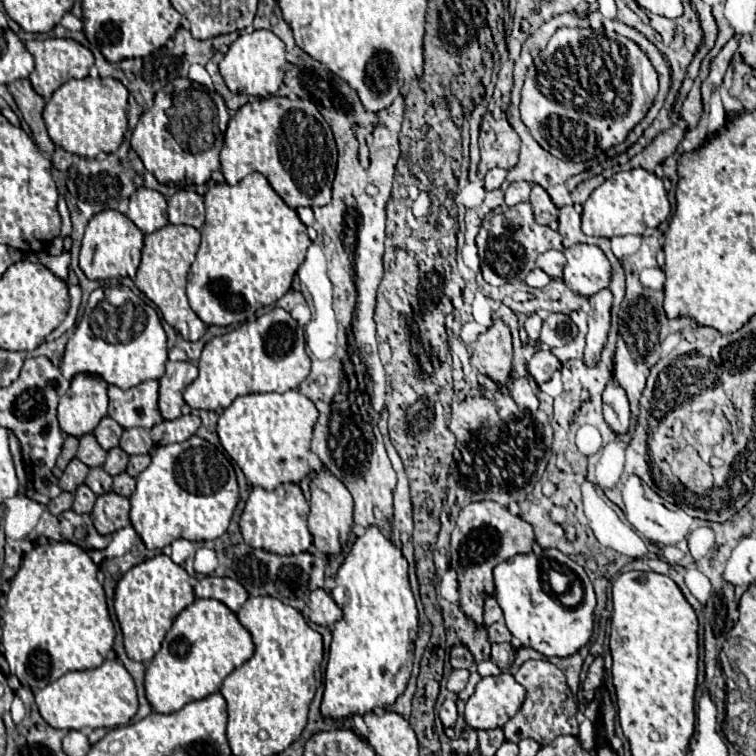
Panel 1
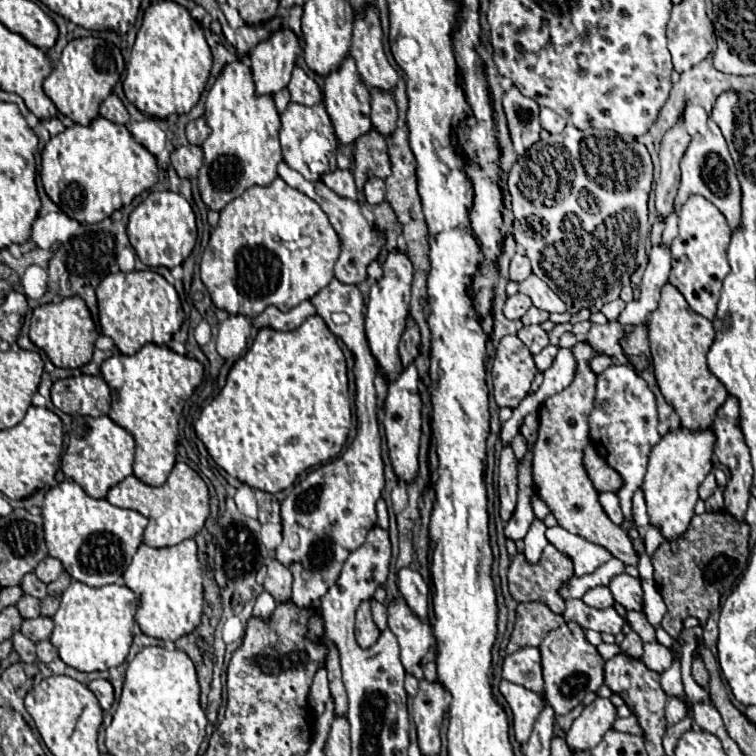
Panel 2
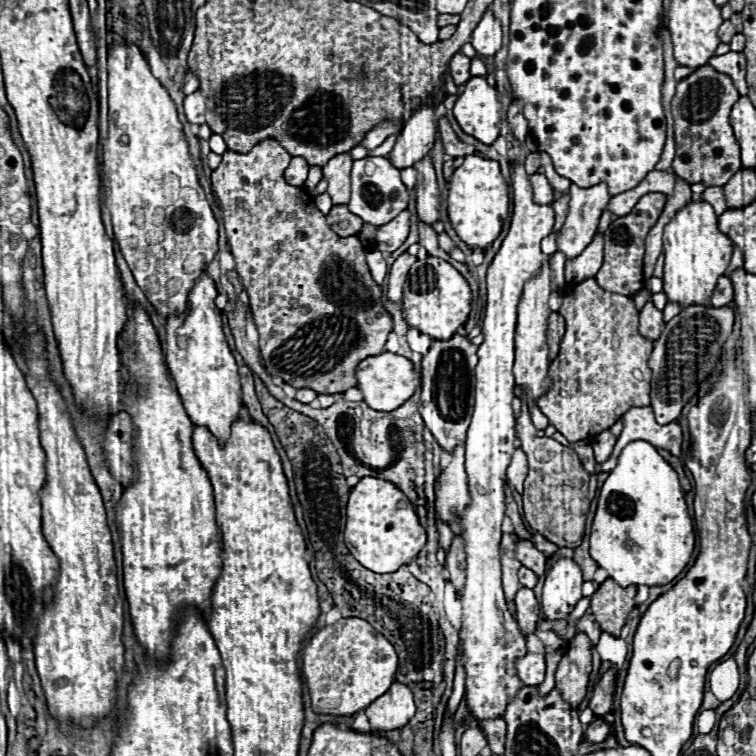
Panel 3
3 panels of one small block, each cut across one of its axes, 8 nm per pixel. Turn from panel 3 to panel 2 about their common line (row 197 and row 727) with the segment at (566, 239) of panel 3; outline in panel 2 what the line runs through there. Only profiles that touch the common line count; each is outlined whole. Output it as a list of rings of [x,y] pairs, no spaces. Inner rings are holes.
[[[596,698],[584,712],[574,720],[566,732],[566,742],[570,750],[588,750],[594,748],[602,736],[612,728],[616,720],[616,706],[610,698]]]

